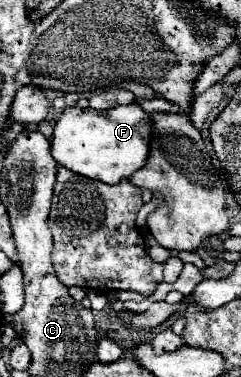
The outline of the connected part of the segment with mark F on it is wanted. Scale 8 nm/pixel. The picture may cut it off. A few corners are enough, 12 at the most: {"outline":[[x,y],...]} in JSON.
{"outline":[[136,102],[70,106],[52,156],[118,184],[150,156],[152,118]]}

